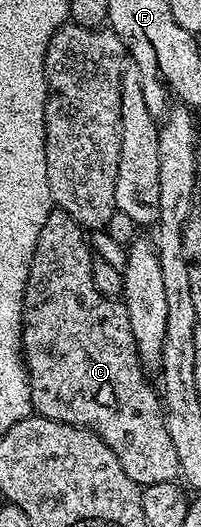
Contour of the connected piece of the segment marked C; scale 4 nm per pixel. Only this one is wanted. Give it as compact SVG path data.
M57 207L51 208L48 219L44 219L44 227L40 227L40 239L36 239L36 251L30 264L28 283L24 291L24 303L22 304L22 355L26 362L26 375L30 379L30 401L32 409L37 416L47 417L53 421L63 421L69 425L80 425L84 429L92 430L106 446L114 452L116 459L120 459L120 467L124 467L124 475L132 479L139 487L145 487L152 483L168 483L179 476L178 460L176 459L176 447L172 447L172 439L168 439L168 427L162 399L157 388L150 386L147 370L142 360L138 357L136 347L136 335L132 335L132 323L128 319L128 311L121 300L100 295L96 291L96 283L92 283L92 263L95 254L91 250L91 242L82 226Z

